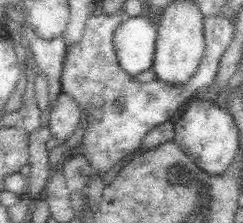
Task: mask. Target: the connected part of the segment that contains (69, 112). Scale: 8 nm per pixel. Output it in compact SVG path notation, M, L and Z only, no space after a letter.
M60 93L50 110L49 127L55 132L58 145L64 145L82 123L81 109L71 97Z

